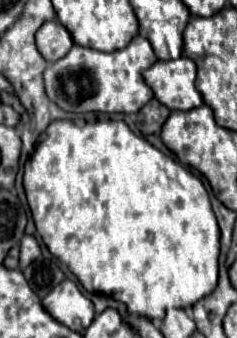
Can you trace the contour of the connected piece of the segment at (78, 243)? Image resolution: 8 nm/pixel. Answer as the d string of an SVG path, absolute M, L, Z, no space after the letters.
M54 121L48 125L48 129L42 133L40 143L32 157L24 165L24 189L28 197L28 205L38 229L38 235L50 249L54 257L58 257L82 283L82 287L88 293L102 293L112 295L118 301L126 303L128 313L142 313L142 317L150 319L162 319L166 315L168 307L186 309L192 307L194 301L200 301L206 297L206 293L214 291L214 285L218 285L218 255L220 255L220 229L216 223L216 215L212 211L208 193L202 185L202 181L188 171L188 167L176 163L172 157L164 155L156 147L152 147L144 137L138 137L130 131L130 127L124 121L98 121L88 123L84 127L78 127L72 121Z

